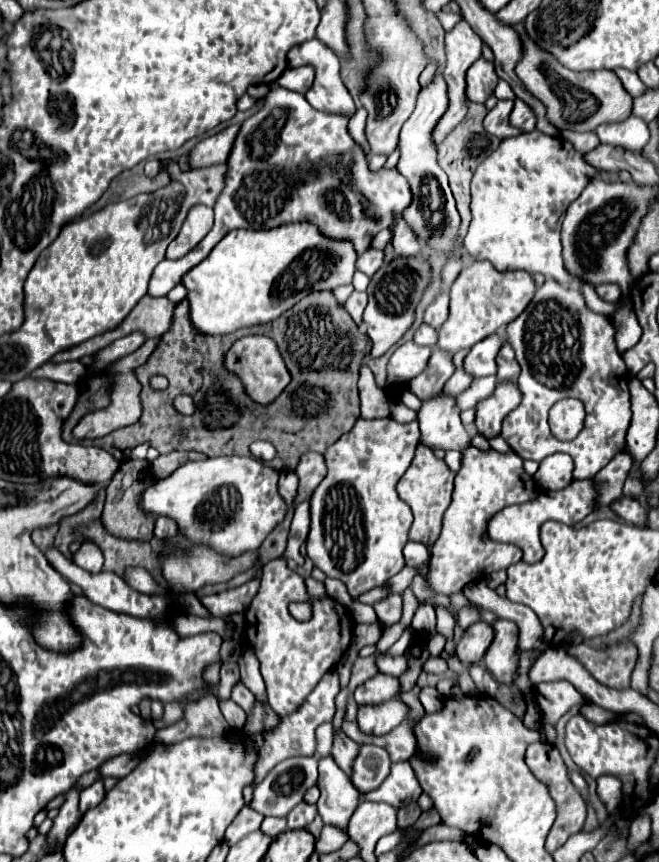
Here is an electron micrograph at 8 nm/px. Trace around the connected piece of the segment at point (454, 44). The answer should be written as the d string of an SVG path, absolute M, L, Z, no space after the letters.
M462 18L462 22L458 22L458 26L454 26L454 30L446 32L446 56L448 56L448 60L446 60L446 68L444 68L442 76L444 76L446 84L448 84L450 104L448 104L446 114L440 118L438 126L434 128L434 140L436 140L436 144L440 144L442 138L444 138L444 136L464 118L464 114L466 114L466 94L464 94L466 80L464 80L464 76L466 76L466 70L472 66L472 62L480 58L480 54L482 54L482 38L470 28L470 24L468 24L464 18Z

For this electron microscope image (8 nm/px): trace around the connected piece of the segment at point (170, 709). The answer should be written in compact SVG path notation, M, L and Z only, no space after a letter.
M170 702L166 708L164 708L164 714L160 720L154 720L156 728L164 728L164 726L170 726L174 722L178 722L178 718L182 718L182 702Z

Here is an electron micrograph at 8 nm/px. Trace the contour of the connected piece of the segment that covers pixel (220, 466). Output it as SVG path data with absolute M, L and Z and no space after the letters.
M222 456L208 458L204 462L186 462L182 464L170 478L162 478L154 486L148 486L140 494L140 508L146 514L154 514L154 518L162 514L170 514L174 522L178 522L178 530L184 538L194 544L202 544L212 548L218 554L228 558L238 558L246 552L256 552L264 538L286 518L286 500L278 492L278 470L262 464L256 458L242 456Z

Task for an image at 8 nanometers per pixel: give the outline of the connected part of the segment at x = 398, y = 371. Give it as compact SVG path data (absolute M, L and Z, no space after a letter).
M404 342L402 346L398 346L388 362L388 390L394 394L394 384L406 384L414 376L418 376L426 368L430 354L432 350L428 346L418 346L416 342Z

